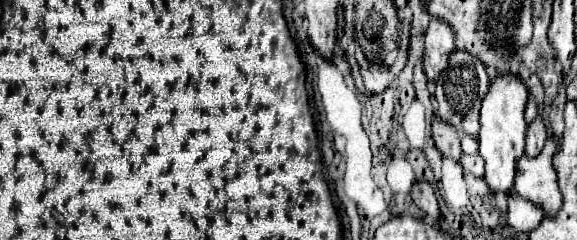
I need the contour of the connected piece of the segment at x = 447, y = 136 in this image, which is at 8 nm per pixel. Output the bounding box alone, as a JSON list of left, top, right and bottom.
[432,116,462,160]

